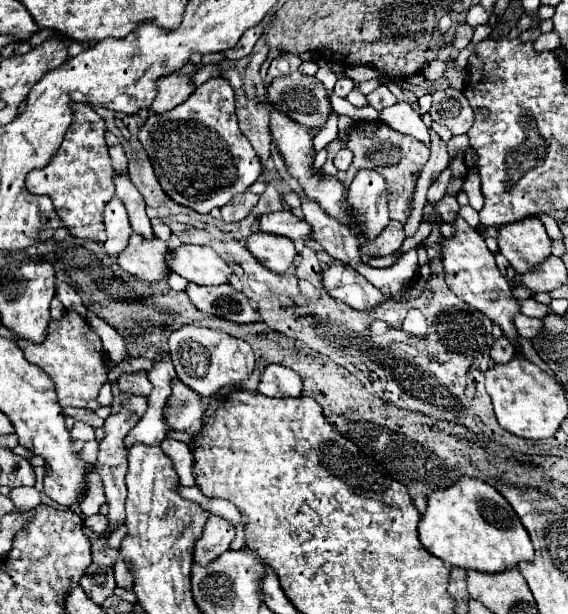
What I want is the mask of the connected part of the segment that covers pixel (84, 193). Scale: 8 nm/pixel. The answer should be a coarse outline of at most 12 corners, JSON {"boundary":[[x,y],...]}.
{"boundary":[[85,103],[27,189],[77,237],[105,241],[115,195],[105,123]]}

